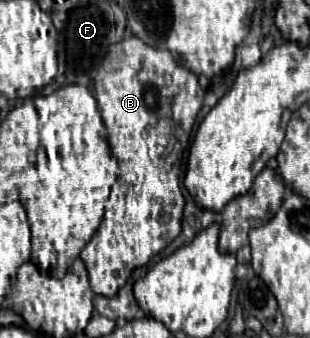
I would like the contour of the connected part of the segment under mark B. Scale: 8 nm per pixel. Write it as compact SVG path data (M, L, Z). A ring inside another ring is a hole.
M127 36L109 46L93 88L109 134L111 154L117 158L117 180L99 232L83 248L81 260L87 266L93 292L111 298L133 270L147 265L151 256L161 252L181 232L185 198L179 186L179 166L183 150L175 136L175 122L183 122L183 140L189 140L187 130L191 132L195 124L205 92L197 76L183 68L167 50L155 50L137 36ZM169 154L177 156L175 164L169 164Z

